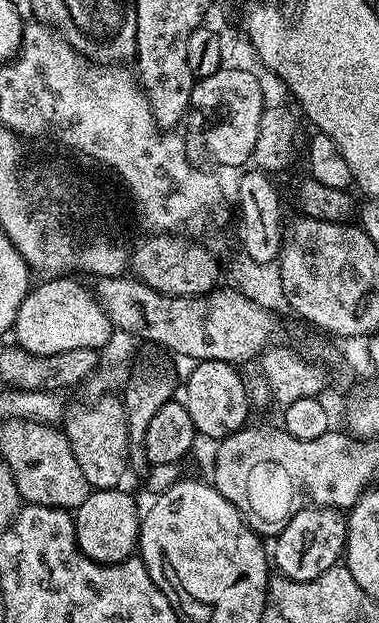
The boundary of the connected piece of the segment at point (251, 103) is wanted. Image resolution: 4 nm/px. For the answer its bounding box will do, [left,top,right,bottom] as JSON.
[188,67,267,170]

